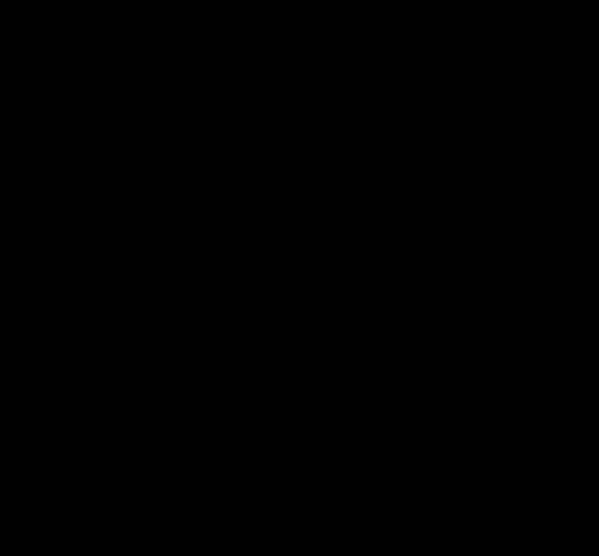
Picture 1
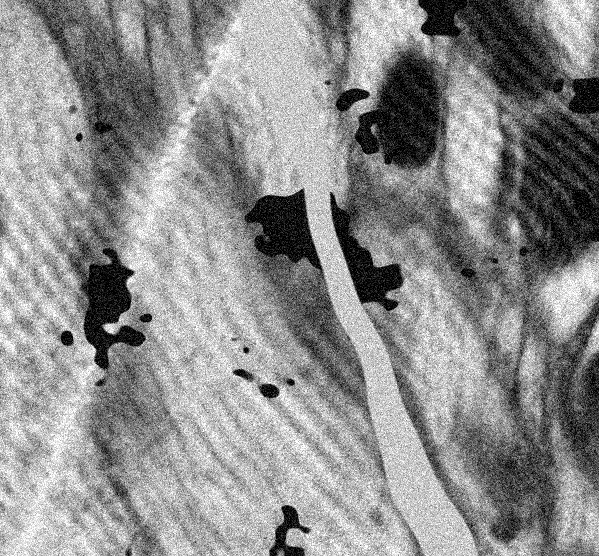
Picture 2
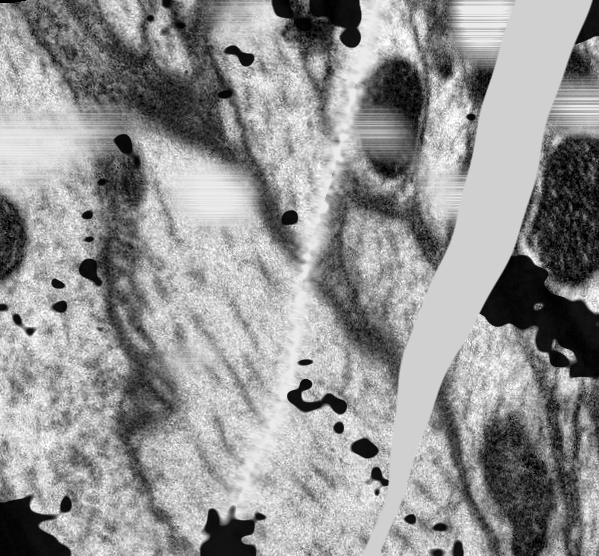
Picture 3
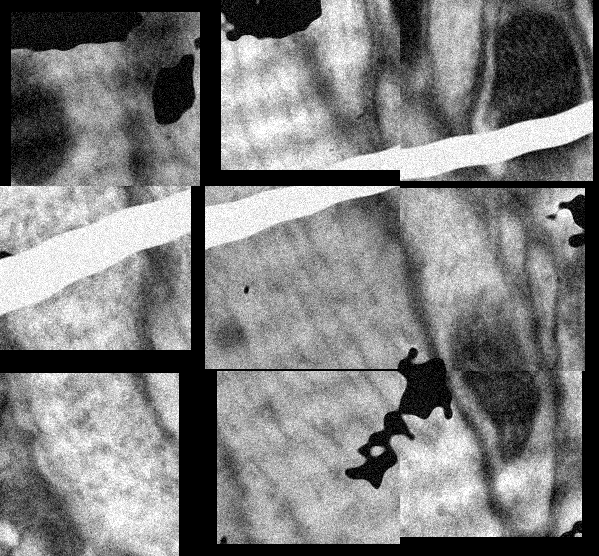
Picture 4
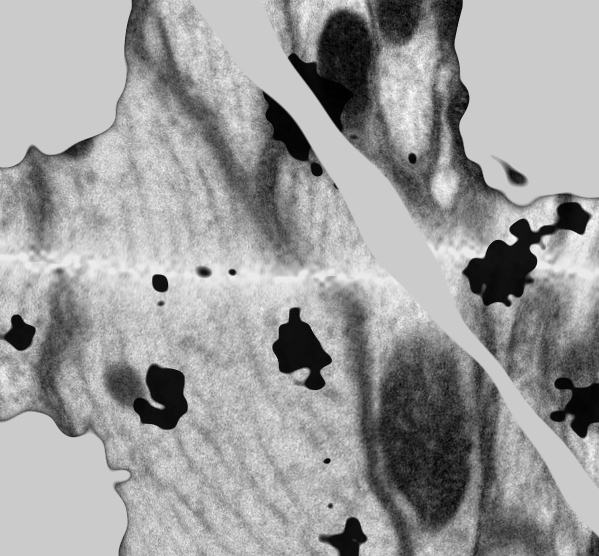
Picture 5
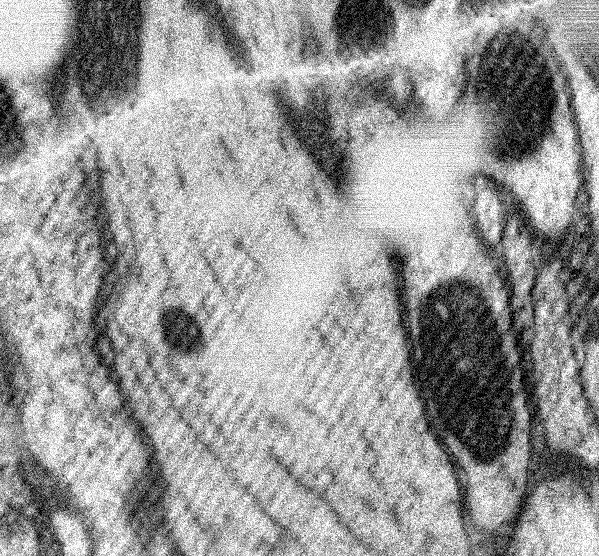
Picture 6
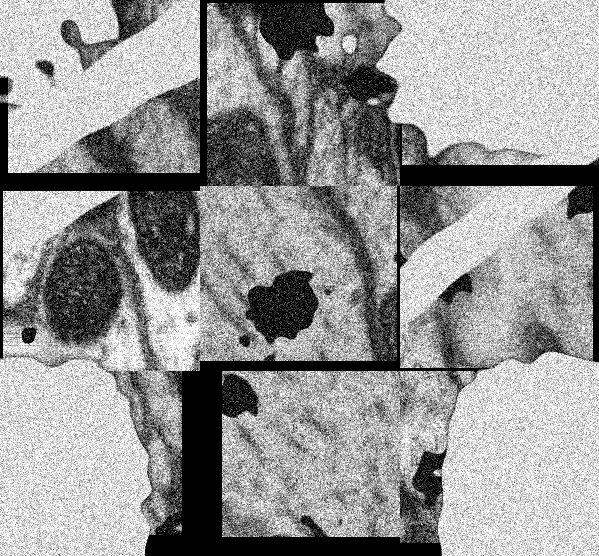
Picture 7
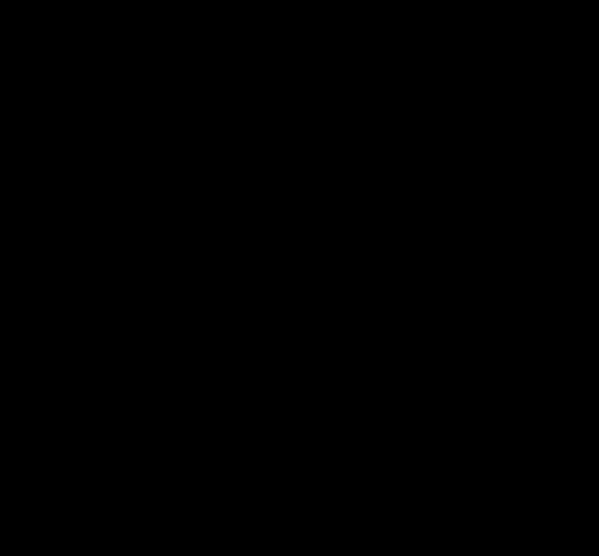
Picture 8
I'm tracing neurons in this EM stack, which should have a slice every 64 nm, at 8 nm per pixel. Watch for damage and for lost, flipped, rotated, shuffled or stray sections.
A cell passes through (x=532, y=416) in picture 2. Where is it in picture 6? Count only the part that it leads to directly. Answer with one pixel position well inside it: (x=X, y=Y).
(x=521, y=272)

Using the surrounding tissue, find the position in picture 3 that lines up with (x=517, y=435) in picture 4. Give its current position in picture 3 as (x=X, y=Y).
(x=534, y=535)

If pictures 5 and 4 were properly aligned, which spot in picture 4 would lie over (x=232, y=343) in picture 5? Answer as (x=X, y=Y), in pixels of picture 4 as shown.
(x=324, y=286)

